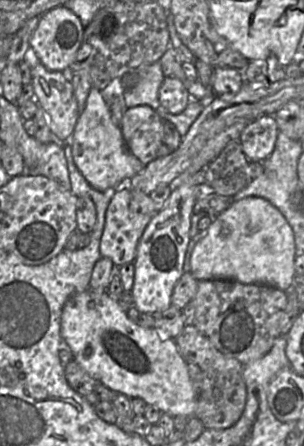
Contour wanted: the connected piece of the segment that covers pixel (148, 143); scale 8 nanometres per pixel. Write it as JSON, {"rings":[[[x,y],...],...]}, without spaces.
{"rings":[[[152,107],[125,109],[120,127],[128,149],[143,165],[157,158],[163,144],[163,120]]]}

